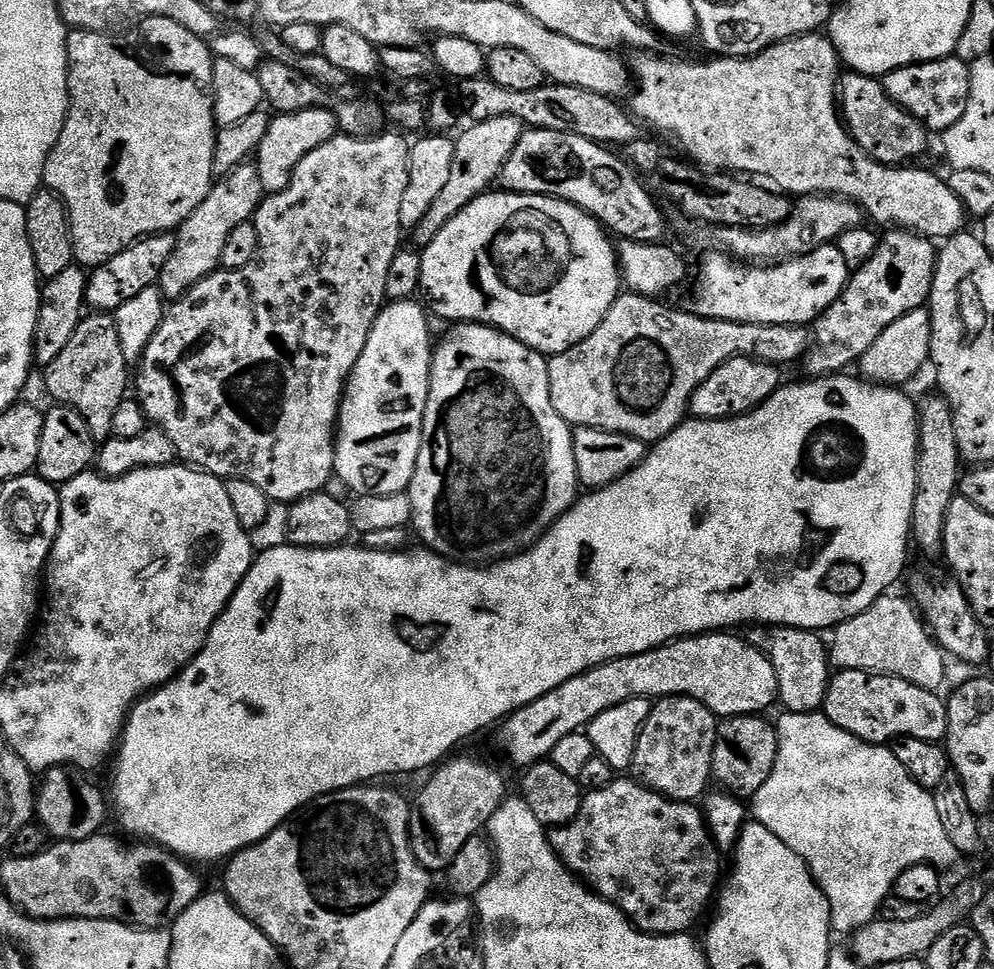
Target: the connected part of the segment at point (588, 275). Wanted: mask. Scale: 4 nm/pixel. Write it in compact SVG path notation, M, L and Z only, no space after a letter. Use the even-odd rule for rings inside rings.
M489 190L474 202L470 202L466 210L450 218L450 222L446 222L442 230L438 230L438 238L434 238L434 242L430 242L422 249L422 255L424 265L421 287L423 295L428 295L427 303L431 311L442 314L442 318L453 322L488 324L491 328L510 334L518 342L530 346L536 352L544 353L548 358L570 350L570 346L578 346L582 338L590 338L590 334L594 334L594 330L602 326L602 318L606 318L610 306L614 306L617 296L622 292L618 248L613 237L609 235L604 225L599 224L588 212L583 212L578 205L570 204L566 200L555 200L552 196L526 196L503 190Z

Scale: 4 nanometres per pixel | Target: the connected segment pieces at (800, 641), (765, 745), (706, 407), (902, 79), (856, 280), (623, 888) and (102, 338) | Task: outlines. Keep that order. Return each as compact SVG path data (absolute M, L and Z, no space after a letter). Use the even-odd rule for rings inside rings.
M752 626L747 629L749 646L758 648L774 666L778 678L779 703L789 712L819 712L824 707L830 679L830 648L820 641L821 633L807 628Z
M763 715L730 716L721 719L716 725L714 742L714 762L712 763L713 781L729 796L741 801L751 801L753 796L762 790L774 762L778 758L778 738L775 723ZM720 783L720 784L719 784Z
M735 356L730 362L718 366L688 403L688 411L698 420L729 420L753 412L762 402L766 402L782 386L781 369L774 364L761 364L759 360L747 360Z
M955 54L941 60L924 60L921 64L902 66L883 77L886 94L898 106L918 118L932 134L943 134L962 114L966 114L966 102L970 98L970 64Z
M888 230L880 236L880 245L874 250L874 254L861 268L851 273L847 288L832 303L832 305L814 321L814 344L809 347L807 355L802 361L809 377L835 376L843 373L855 365L878 342L878 334L886 330L898 318L910 314L915 308L923 308L927 305L928 295L932 289L932 279L936 273L936 258L938 248L927 236L920 236L916 232L907 230Z
M617 778L610 782L610 786L606 786L602 790L594 790L587 793L577 816L569 824L562 824L559 828L551 829L550 839L552 841L552 849L556 851L558 858L576 877L587 884L589 889L594 890L597 896L601 896L603 900L608 900L616 908L619 908L641 932L650 932L654 936L678 936L687 933L695 926L696 919L707 910L708 903L710 903L710 908L714 897L717 895L718 885L721 883L721 849L717 848L716 841L709 834L708 823L704 820L704 813L695 803L672 800L669 796L663 796L654 790L650 790L645 784L640 783L635 778L627 779Z
M85 315L74 338L70 338L62 354L50 362L43 375L44 384L57 405L80 412L82 422L90 426L90 434L96 441L109 439L114 426L114 410L118 410L130 392L130 362L122 354L122 338L118 338L115 315Z

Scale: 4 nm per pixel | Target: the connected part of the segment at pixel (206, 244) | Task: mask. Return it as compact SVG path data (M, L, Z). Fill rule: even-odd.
M252 162L238 166L238 170L234 170L229 176L219 177L213 183L202 206L198 206L198 210L194 210L194 214L190 214L190 218L186 218L186 222L182 222L175 233L174 254L170 254L170 262L166 262L162 269L158 285L165 301L179 300L198 282L202 282L202 278L220 268L222 250L225 249L231 232L237 226L242 226L242 222L255 217L265 195L262 177L258 175L256 165Z

